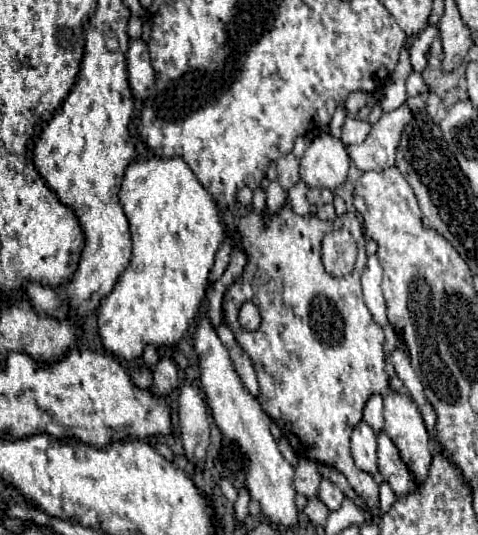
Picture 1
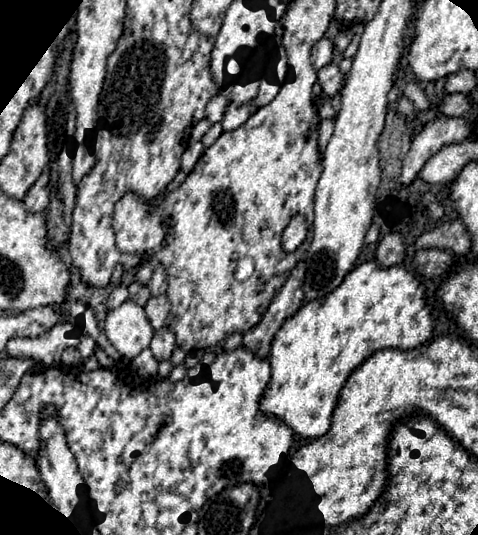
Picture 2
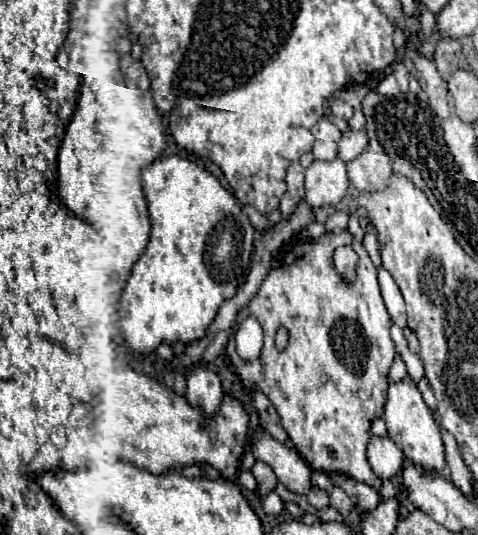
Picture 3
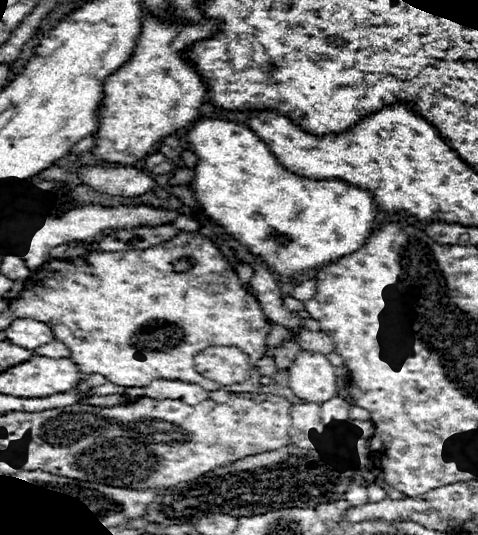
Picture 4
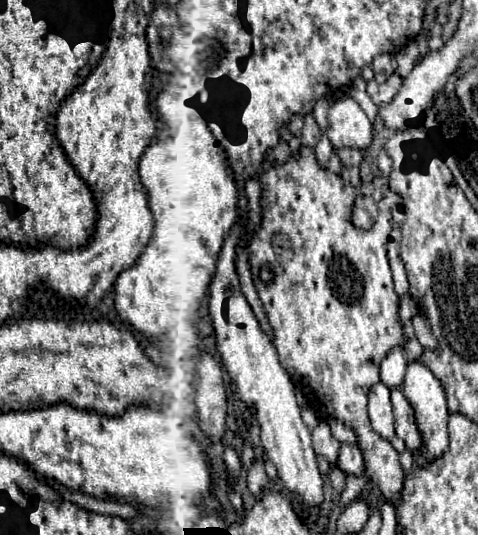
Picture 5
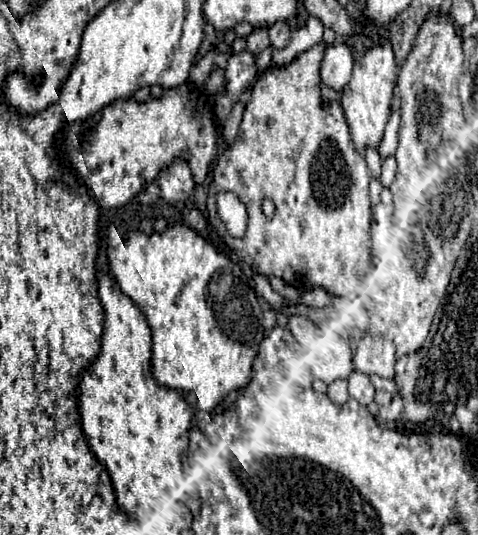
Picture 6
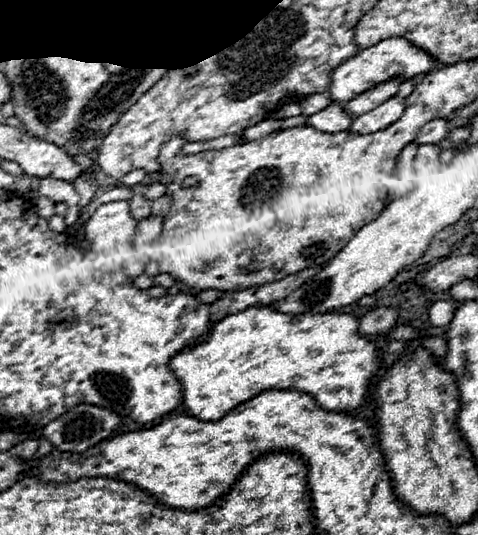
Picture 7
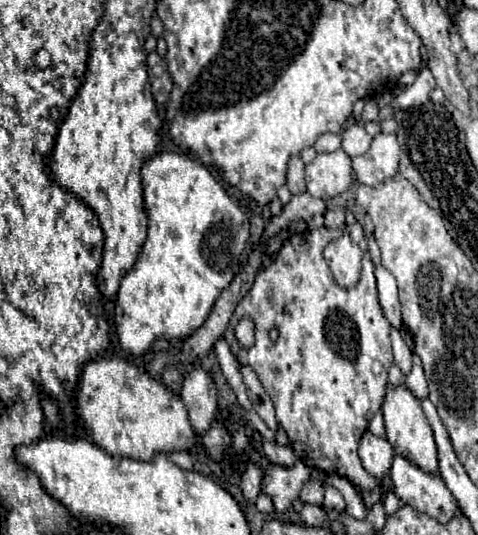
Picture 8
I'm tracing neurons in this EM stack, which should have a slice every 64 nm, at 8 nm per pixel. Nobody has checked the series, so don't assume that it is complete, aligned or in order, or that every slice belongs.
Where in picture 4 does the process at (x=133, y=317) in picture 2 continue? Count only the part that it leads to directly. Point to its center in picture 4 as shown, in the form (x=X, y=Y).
(x=312, y=377)

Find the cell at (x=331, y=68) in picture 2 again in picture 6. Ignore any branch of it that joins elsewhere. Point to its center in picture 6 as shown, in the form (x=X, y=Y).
(x=258, y=40)

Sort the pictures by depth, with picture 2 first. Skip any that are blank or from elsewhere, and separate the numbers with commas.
2, 7, 5, 1, 4, 8, 3, 6

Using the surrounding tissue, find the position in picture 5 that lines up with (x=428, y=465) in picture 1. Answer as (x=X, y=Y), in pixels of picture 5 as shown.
(x=446, y=429)

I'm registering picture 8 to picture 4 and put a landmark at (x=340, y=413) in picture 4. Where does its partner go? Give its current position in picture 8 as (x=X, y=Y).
(x=360, y=133)

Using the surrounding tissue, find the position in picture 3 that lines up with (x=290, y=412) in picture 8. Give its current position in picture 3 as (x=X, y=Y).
(x=295, y=417)

